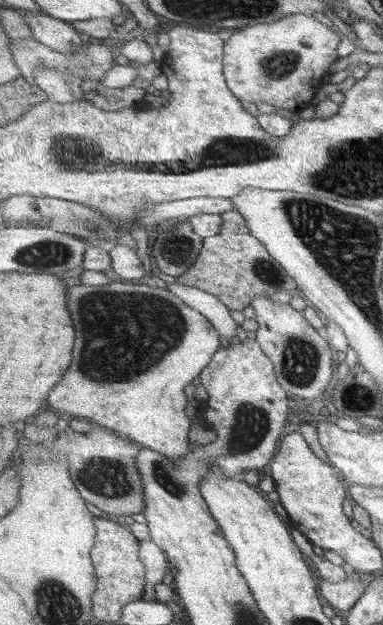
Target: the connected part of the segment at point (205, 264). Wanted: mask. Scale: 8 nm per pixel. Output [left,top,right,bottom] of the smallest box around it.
[176,208,299,312]

